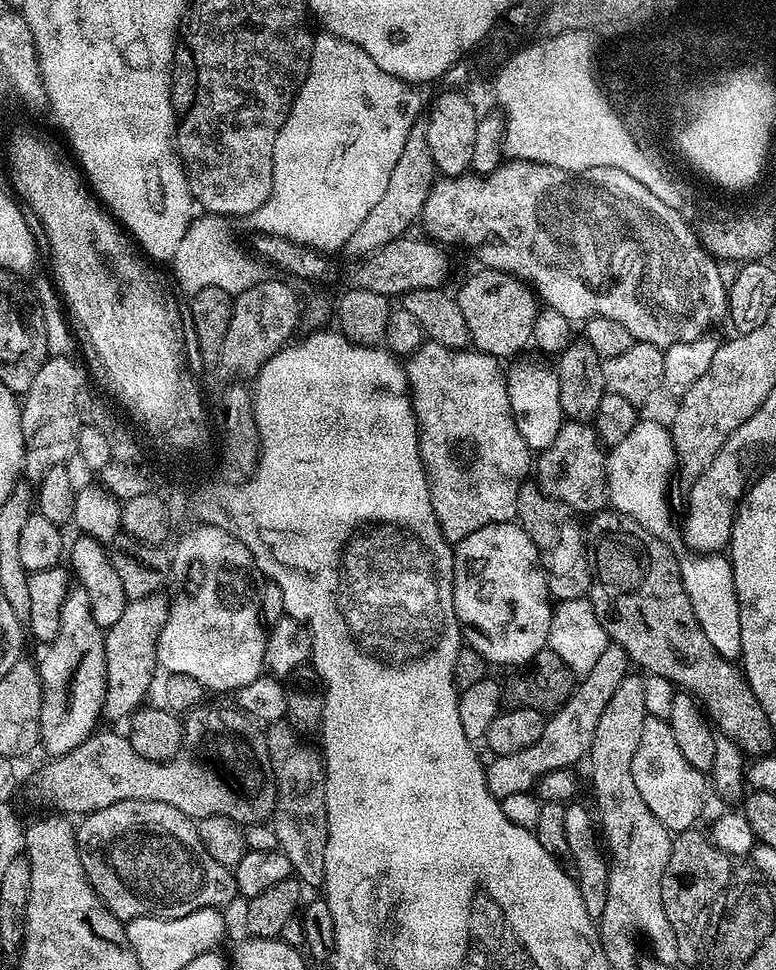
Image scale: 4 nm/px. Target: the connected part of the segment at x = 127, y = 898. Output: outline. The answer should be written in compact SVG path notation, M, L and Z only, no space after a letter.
M127 800L126 802L114 802L114 806L106 806L97 812L89 812L83 817L84 820L76 828L76 845L78 846L78 858L82 862L84 877L88 880L88 885L96 892L101 905L107 908L108 913L115 916L121 922L137 920L138 918L162 918L163 920L183 920L186 914L197 912L203 908L223 909L223 904L228 904L232 899L237 899L236 877L233 869L222 866L206 854L206 848L196 833L196 821L186 814L174 810L174 806L166 806L162 802L146 802L145 800Z

